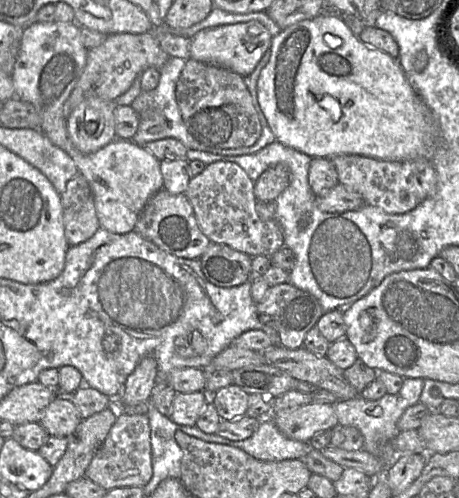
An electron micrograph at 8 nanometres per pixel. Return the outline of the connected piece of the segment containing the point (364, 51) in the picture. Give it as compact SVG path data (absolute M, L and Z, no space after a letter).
M322 12L315 18L300 21L281 30L280 33L272 37L270 52L270 59L260 72L257 81L257 99L277 141L303 152L311 158L332 158L337 155L353 154L387 161L430 159L432 138L434 141L437 140L437 125L432 112L409 84L398 60L381 50L364 44L345 24L339 13Z

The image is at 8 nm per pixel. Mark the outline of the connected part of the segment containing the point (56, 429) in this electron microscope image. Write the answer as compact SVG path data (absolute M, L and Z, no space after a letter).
M58 394L49 403L39 422L48 435L67 438L76 430L81 420L71 395Z

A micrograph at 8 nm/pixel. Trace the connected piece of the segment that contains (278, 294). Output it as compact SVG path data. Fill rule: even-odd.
M289 282L270 287L263 301L257 303L257 311L260 321L278 332L279 345L288 349L302 347L307 332L325 313L313 295L298 289Z

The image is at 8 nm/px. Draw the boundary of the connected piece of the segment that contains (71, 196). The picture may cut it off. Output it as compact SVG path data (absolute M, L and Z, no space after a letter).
M77 174L60 195L64 234L68 247L90 239L100 228L94 198L85 177Z

